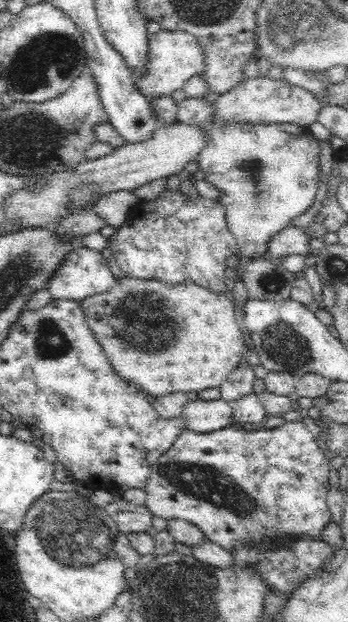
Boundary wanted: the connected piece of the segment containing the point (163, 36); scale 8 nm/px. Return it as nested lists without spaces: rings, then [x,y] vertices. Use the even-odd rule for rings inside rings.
[[[159,30],[147,39],[147,55],[150,63],[146,65],[146,73],[134,78],[134,85],[138,91],[150,102],[159,96],[170,96],[176,89],[181,89],[190,77],[198,75],[206,67],[204,51],[197,39],[186,31]]]

